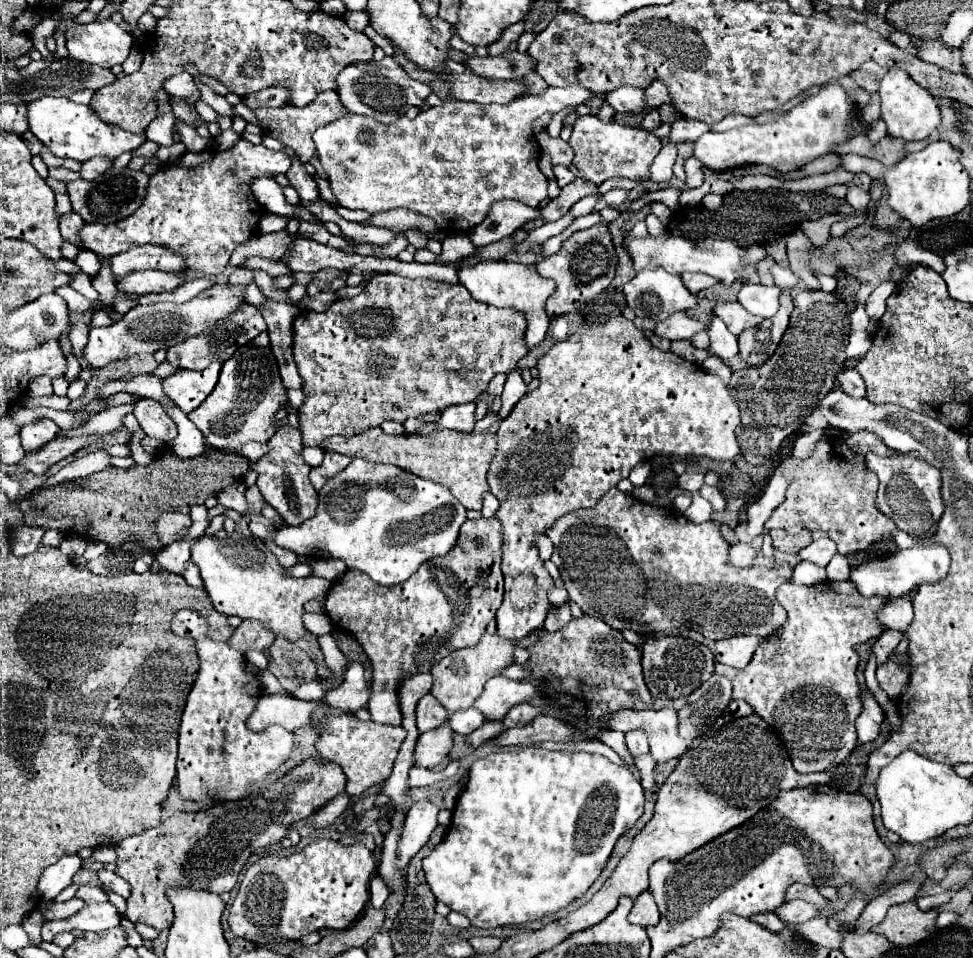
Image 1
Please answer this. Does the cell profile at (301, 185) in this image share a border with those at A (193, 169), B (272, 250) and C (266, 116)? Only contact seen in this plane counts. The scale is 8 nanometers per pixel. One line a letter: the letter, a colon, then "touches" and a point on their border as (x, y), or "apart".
A: touches (289, 158)
B: apart
C: touches (294, 153)

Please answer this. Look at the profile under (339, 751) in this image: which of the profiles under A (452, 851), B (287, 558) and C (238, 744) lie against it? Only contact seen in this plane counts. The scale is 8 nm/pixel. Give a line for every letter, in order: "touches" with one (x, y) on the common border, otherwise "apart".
A: apart
B: apart
C: apart

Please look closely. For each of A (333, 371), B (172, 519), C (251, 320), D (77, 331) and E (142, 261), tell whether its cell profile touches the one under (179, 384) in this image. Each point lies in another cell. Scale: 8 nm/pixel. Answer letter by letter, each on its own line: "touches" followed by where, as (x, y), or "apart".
A: apart
B: apart
C: touches (201, 369)
D: apart
E: apart

